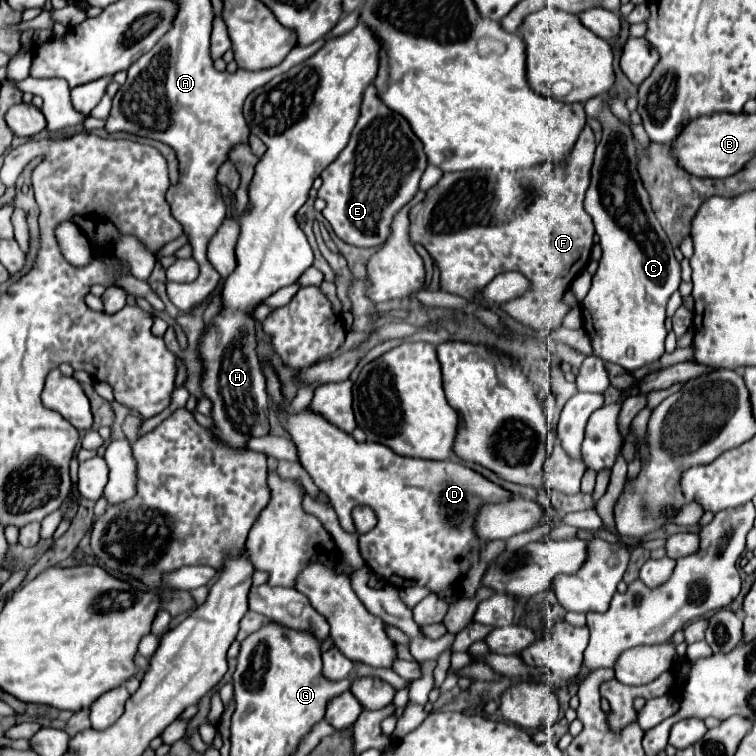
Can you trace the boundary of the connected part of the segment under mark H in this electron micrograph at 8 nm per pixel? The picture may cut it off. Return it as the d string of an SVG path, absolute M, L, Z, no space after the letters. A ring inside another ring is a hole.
M358 22L354 30L336 38L328 38L328 42L302 64L272 78L268 84L256 88L244 102L244 118L250 126L250 132L258 136L268 146L268 150L256 164L256 172L250 182L250 192L248 192L250 210L240 216L242 232L236 244L238 266L226 278L222 288L224 310L220 316L212 320L212 324L206 328L206 334L200 342L200 356L206 368L202 388L204 394L214 404L212 408L212 418L216 422L214 432L230 446L246 446L246 440L250 436L264 436L266 420L268 420L266 378L256 358L256 324L252 318L248 318L248 314L276 290L294 284L298 276L312 266L314 256L304 232L296 222L296 212L306 202L316 176L320 176L320 172L328 164L332 164L332 160L336 160L336 156L346 148L352 128L360 118L360 104L362 104L364 90L376 78L378 66L380 66L380 44L372 28L368 28L368 24L364 22Z

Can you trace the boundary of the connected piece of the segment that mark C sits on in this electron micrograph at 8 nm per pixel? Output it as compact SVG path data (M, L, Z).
M610 94L590 98L586 102L586 114L590 118L596 118L602 124L602 140L596 148L596 158L592 166L592 180L586 190L584 208L592 216L592 222L596 226L596 234L600 236L602 246L602 258L600 266L592 278L592 288L582 300L582 316L586 332L592 338L594 354L604 358L606 362L614 362L624 366L628 372L656 362L664 354L664 338L666 338L666 302L668 298L678 290L682 278L680 278L680 262L674 256L672 244L662 230L660 222L656 220L648 192L642 184L642 178L638 174L638 142L630 130L630 124L620 120L610 104L606 102Z

